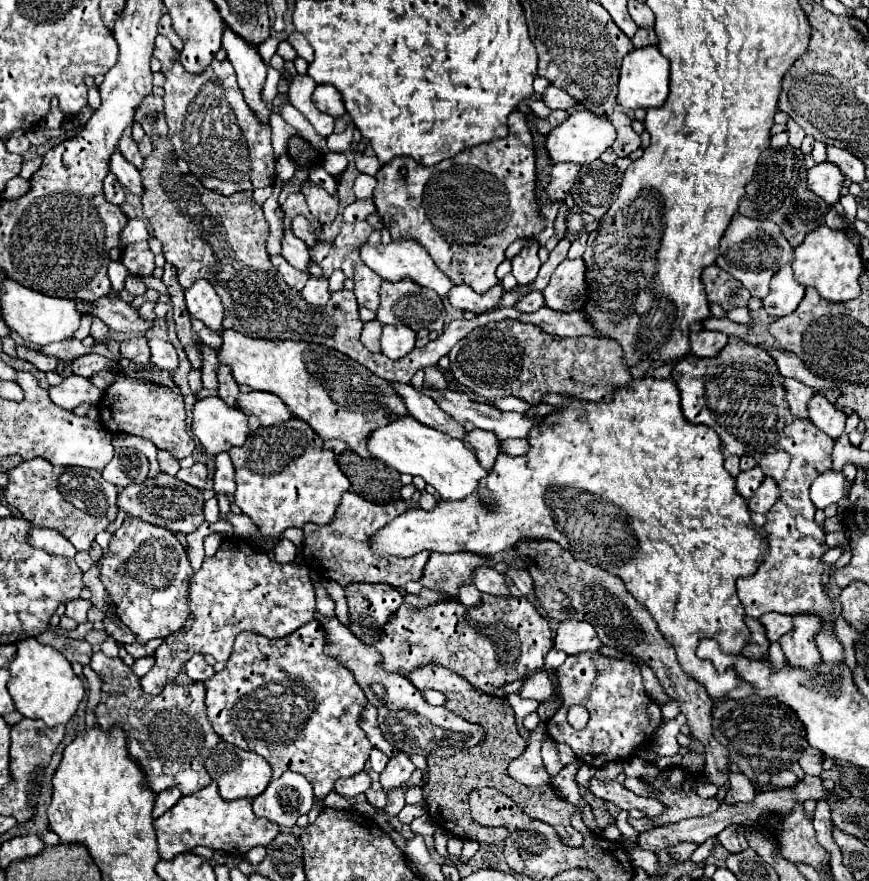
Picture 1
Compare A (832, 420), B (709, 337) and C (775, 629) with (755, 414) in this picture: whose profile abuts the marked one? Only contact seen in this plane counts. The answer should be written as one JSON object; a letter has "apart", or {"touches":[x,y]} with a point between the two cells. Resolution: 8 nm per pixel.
{"A":{"touches":[820,430]},"B":{"touches":[710,357]},"C":{"touches":[776,611]}}

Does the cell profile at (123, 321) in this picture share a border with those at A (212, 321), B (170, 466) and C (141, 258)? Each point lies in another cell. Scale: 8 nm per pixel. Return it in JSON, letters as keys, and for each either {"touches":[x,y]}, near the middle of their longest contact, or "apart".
{"A":"apart","B":"apart","C":"apart"}

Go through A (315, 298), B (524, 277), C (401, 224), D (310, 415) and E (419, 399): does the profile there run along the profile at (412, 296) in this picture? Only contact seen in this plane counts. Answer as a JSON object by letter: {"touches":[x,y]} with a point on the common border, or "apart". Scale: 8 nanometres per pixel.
{"A":"apart","B":"apart","C":"apart","D":"apart","E":"apart"}

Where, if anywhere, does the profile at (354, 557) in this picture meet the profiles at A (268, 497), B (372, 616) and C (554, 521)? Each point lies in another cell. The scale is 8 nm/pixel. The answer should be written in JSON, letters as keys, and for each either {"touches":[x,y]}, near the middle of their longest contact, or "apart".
{"A":{"touches":[332,518]},"B":{"touches":[374,583]},"C":{"touches":[392,554]}}

